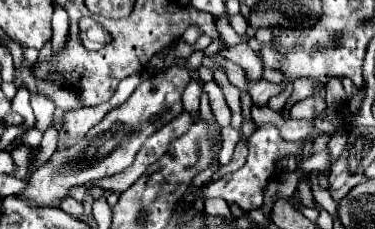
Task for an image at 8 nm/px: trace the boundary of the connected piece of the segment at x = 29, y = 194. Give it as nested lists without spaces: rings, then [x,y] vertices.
[[[175,65],[145,79],[123,105],[111,109],[83,139],[77,139],[75,149],[59,149],[41,167],[33,169],[27,179],[27,189],[17,193],[17,197],[27,201],[31,207],[57,207],[71,189],[83,187],[95,179],[111,177],[129,167],[143,141],[183,111],[181,95],[187,83],[189,71]]]

